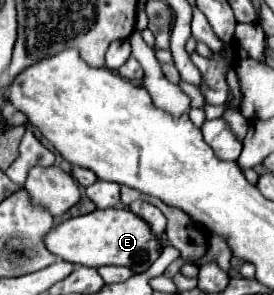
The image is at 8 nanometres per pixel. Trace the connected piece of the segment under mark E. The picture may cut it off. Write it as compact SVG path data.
M104 208L78 218L70 218L60 226L52 228L52 232L48 232L46 244L52 254L56 254L60 260L66 260L66 262L94 260L92 264L86 262L86 266L100 268L106 264L116 264L116 266L122 264L122 266L132 266L136 272L148 270L150 264L162 252L162 244L158 236L152 234L148 222L124 208Z

